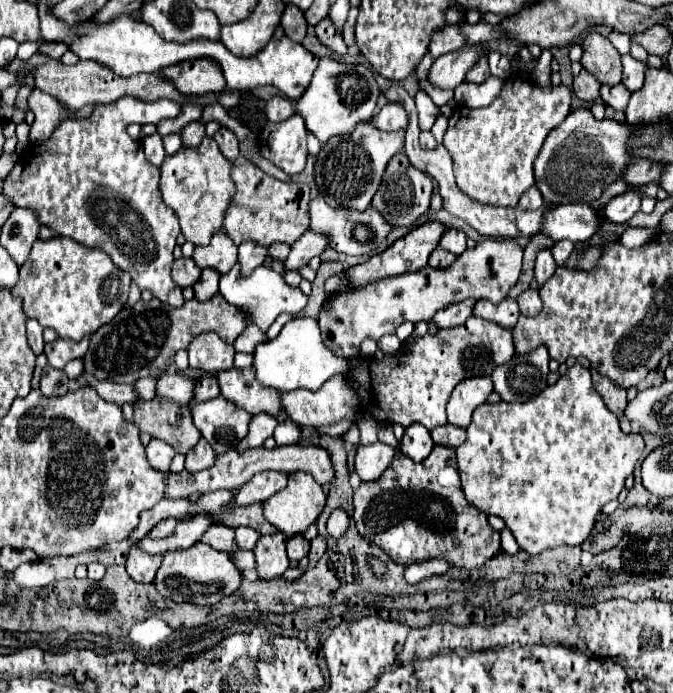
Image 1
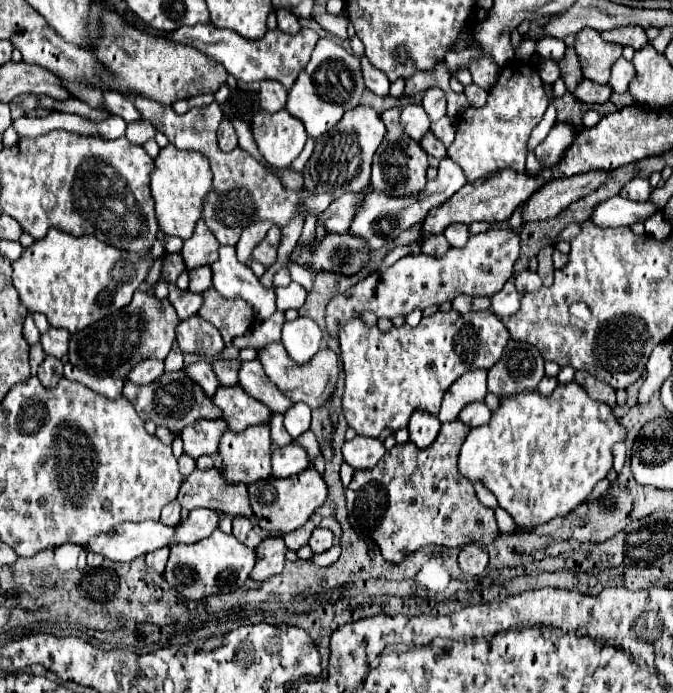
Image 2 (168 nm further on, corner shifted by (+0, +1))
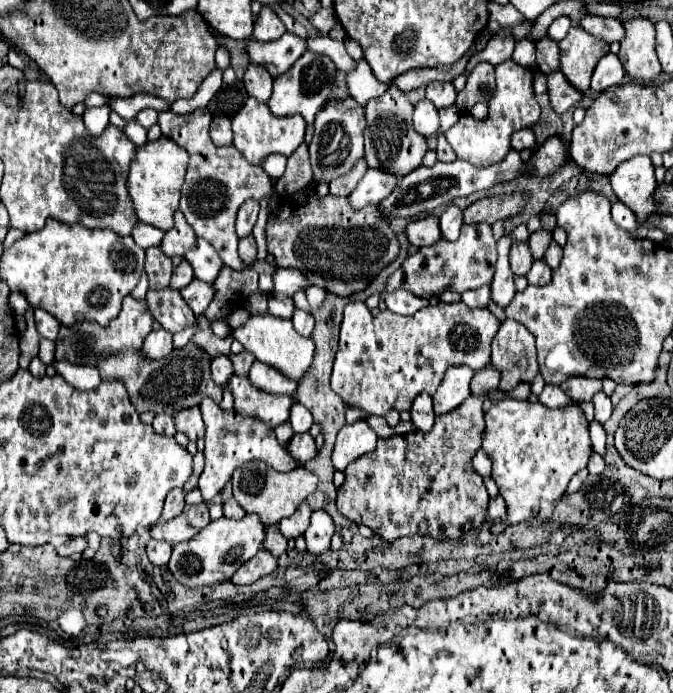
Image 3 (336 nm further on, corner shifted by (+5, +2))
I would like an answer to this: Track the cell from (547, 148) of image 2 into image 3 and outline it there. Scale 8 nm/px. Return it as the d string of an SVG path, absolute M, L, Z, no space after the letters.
M524 128L524 130L518 130L516 134L512 134L512 150L524 150L524 148L532 148L536 142L534 138L534 132L532 128Z

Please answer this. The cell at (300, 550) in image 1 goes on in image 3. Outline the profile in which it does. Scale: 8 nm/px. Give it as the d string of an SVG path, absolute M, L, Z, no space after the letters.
M302 502L302 504L298 506L296 514L280 520L280 530L282 530L282 534L284 534L286 538L298 538L300 534L304 534L306 528L310 526L310 514L312 514L310 506L308 506L306 502Z

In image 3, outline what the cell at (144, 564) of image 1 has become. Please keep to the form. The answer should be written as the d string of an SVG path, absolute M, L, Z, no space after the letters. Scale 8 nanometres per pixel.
M150 540L146 550L148 550L150 562L156 566L166 566L170 560L170 554L172 554L172 546L168 542L162 542L162 540Z

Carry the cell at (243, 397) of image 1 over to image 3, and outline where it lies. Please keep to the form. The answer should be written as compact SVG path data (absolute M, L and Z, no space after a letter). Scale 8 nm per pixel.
M254 362L250 368L250 380L256 388L266 390L270 394L296 394L296 382L292 378L284 378L280 370L272 370L270 366L264 366L264 362Z

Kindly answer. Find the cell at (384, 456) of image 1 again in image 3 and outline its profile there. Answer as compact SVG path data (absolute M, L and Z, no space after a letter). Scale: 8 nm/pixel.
M358 420L354 424L346 424L336 438L334 450L332 450L332 464L336 470L344 470L350 462L360 458L362 454L376 448L378 436L368 426L366 420Z

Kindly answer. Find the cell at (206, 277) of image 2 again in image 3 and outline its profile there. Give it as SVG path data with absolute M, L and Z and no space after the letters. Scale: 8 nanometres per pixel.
M182 260L180 266L174 268L174 274L172 274L172 280L170 280L170 288L172 288L172 290L182 290L182 288L188 286L192 280L194 280L192 266L190 266L186 260Z

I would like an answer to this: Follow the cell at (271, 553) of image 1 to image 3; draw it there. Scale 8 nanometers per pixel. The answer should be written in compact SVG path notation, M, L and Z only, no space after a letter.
M260 550L254 558L244 562L244 566L240 566L240 570L236 570L236 576L232 576L230 580L234 584L252 584L258 578L272 574L276 566L278 566L278 560L268 550Z

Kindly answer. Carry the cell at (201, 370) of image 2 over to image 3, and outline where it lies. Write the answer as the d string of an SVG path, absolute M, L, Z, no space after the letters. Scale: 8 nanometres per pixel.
M222 354L222 356L212 358L212 378L214 378L216 384L222 384L224 386L232 374L234 374L234 370L232 370L230 356Z

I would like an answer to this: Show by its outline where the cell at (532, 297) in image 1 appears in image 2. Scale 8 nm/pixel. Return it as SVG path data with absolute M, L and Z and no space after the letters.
M523 271L523 273L519 273L519 275L515 277L515 287L517 287L517 291L519 291L521 295L525 295L525 293L529 293L529 291L539 291L539 289L543 287L543 283L541 283L541 279L539 279L537 273L533 273L533 271Z

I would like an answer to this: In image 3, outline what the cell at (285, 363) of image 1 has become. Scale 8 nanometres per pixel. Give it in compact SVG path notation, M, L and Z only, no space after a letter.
M294 310L294 316L292 316L292 322L294 322L294 330L300 334L300 336L310 336L312 330L314 330L314 318L310 312L302 312L302 310Z

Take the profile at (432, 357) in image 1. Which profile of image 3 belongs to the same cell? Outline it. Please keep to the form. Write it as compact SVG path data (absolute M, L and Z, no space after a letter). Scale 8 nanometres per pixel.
M350 302L344 308L344 320L340 328L340 344L336 350L330 384L336 394L344 400L346 406L356 406L368 412L368 416L386 416L392 408L402 412L410 410L412 400L420 392L428 392L430 396L436 392L442 382L444 372L450 366L470 366L472 370L480 370L490 362L490 342L498 330L500 322L488 308L468 308L462 302L458 304L436 304L418 310L414 316L400 316L390 310L380 312L376 318L370 314L364 302Z

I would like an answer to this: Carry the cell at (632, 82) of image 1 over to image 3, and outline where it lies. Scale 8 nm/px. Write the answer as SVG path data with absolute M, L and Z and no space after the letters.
M606 54L596 64L596 70L592 72L590 88L594 92L604 92L610 86L620 86L624 82L624 68L616 54Z

